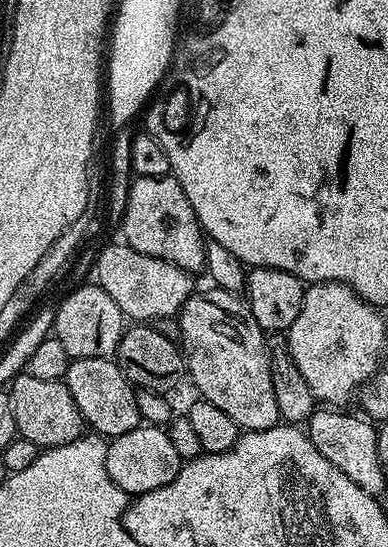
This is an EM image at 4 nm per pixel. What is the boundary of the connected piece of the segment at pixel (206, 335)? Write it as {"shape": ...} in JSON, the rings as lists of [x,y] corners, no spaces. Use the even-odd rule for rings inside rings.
{"shape":[[[210,288],[192,293],[177,318],[185,368],[198,394],[215,404],[244,431],[263,431],[280,423],[273,391],[270,351],[266,335],[246,301],[227,290]]]}

